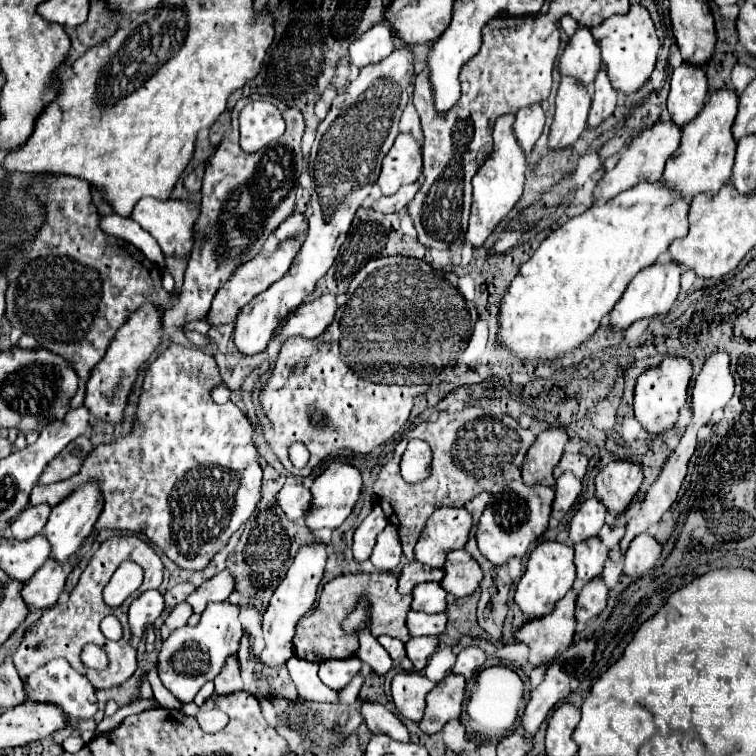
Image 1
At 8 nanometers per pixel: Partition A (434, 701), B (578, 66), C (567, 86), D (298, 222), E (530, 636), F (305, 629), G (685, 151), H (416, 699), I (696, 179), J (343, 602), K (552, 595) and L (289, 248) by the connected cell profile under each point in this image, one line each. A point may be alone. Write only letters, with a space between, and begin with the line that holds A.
A
B
C
D
E
F J
G I
H
K
L

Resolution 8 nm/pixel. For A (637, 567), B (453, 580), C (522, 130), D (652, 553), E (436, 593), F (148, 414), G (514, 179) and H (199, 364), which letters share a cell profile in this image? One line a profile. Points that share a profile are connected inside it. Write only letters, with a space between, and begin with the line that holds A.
A D
B
C
E
F H
G

